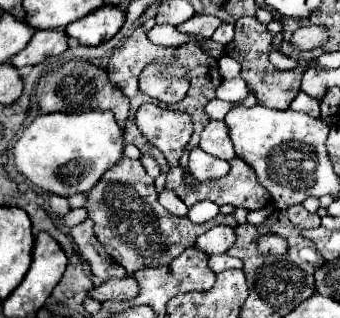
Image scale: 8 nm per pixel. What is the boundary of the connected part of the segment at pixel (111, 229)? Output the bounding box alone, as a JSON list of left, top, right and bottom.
[88,157,238,273]

